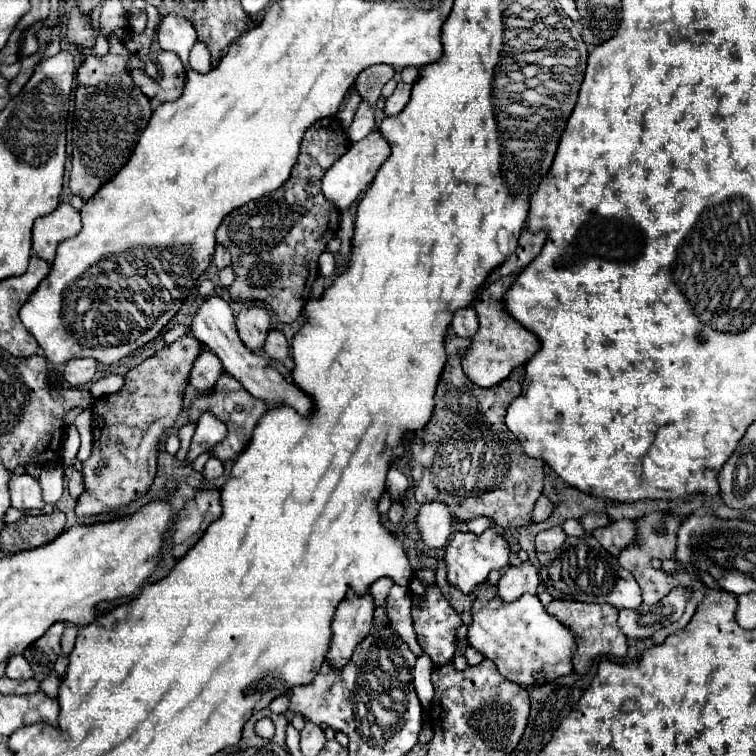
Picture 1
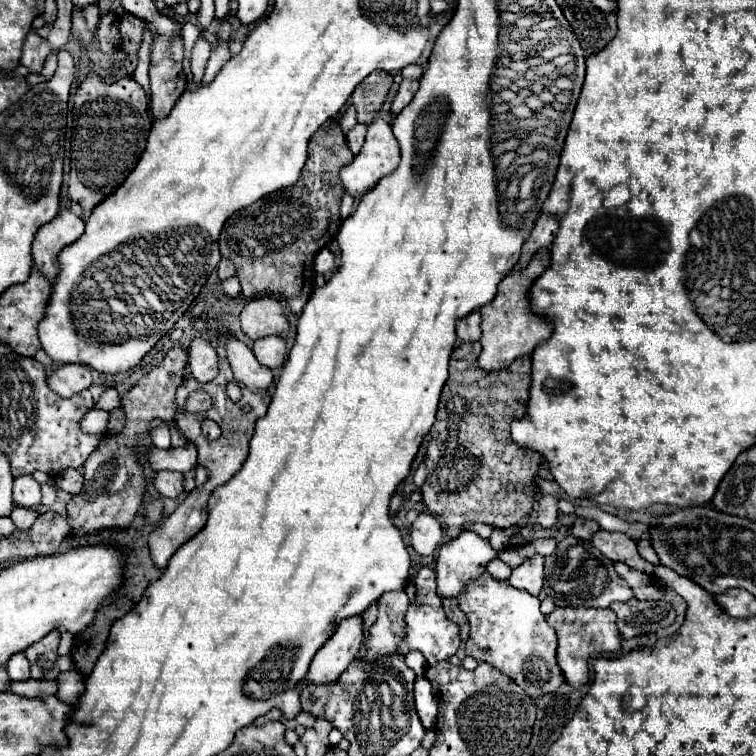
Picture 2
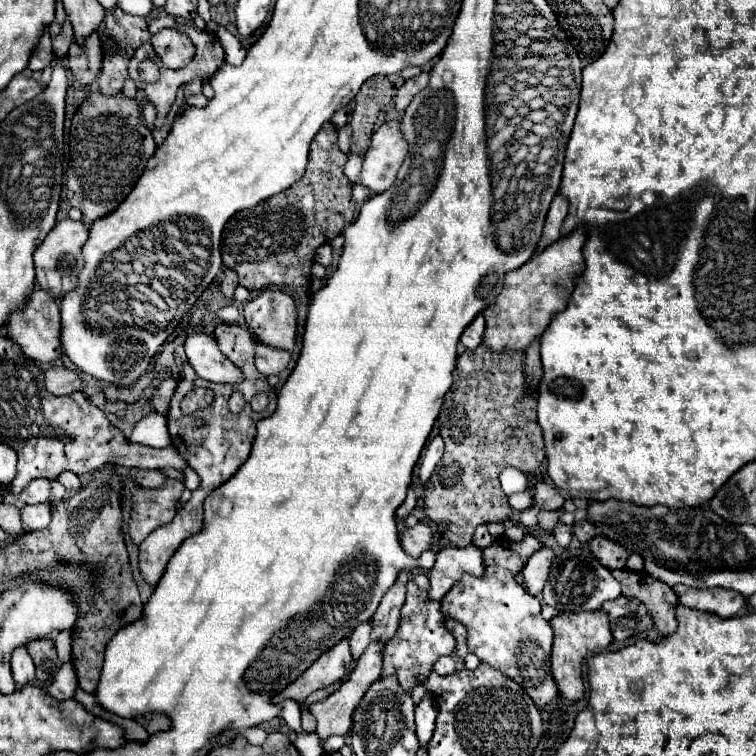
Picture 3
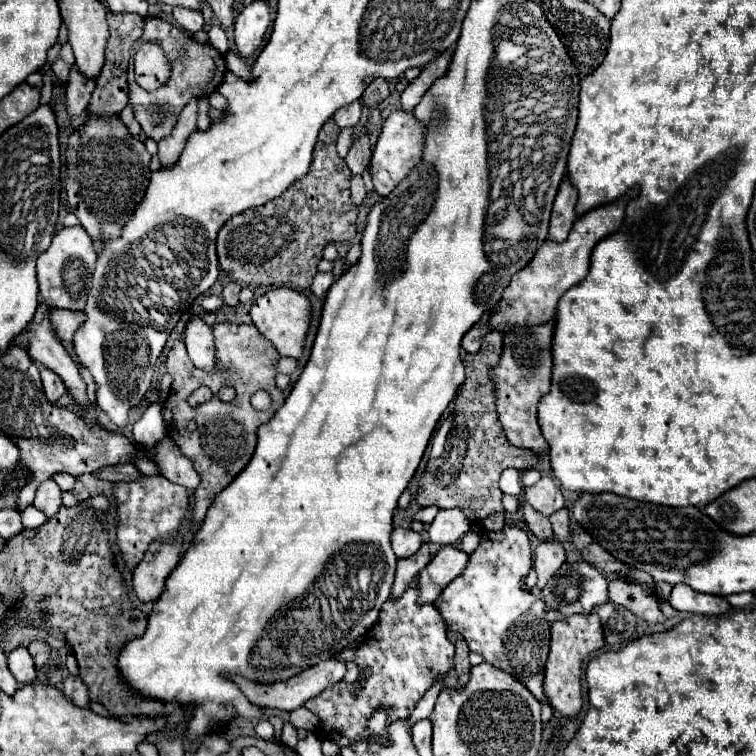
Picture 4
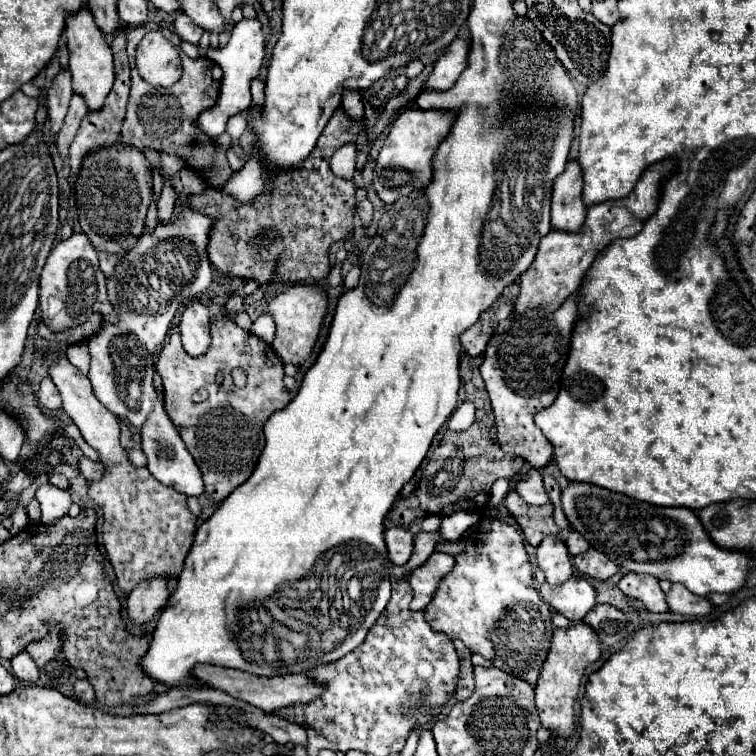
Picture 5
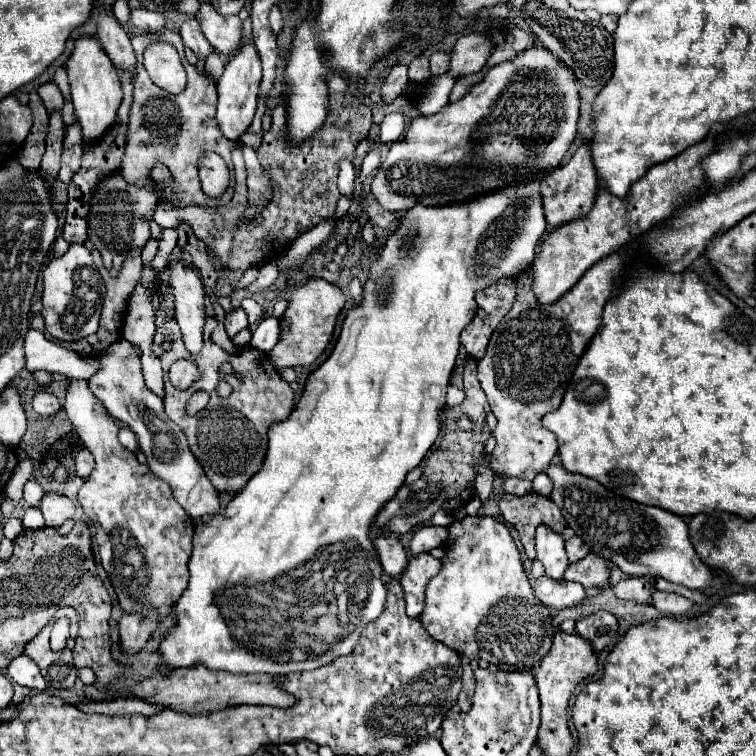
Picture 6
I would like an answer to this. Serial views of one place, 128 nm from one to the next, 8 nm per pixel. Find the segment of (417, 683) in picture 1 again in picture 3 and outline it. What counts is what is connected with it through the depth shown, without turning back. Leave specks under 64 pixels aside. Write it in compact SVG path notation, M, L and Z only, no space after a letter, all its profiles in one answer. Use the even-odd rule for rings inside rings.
M426 694L416 704L416 736L420 744L428 744L434 732L434 720L436 720L436 704L430 694Z

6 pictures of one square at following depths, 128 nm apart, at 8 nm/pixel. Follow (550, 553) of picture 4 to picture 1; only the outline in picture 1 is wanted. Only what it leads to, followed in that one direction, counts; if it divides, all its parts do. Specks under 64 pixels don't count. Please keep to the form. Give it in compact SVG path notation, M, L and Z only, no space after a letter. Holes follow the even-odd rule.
M524 562L520 566L508 566L498 582L498 598L504 602L514 602L522 594L536 594L536 588L540 584L538 570L530 564Z

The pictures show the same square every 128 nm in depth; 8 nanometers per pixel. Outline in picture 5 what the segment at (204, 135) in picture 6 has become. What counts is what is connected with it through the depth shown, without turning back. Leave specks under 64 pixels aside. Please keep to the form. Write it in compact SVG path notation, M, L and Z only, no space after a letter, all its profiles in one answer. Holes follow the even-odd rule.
M142 24L142 26L136 26L130 30L128 34L128 54L130 54L130 64L134 64L134 50L136 48L136 36L144 36L148 34L150 30L158 30L164 34L166 40L170 40L174 44L174 48L180 52L180 58L182 58L182 78L170 86L170 88L154 88L150 84L146 84L138 70L132 70L132 90L130 90L130 98L128 98L128 112L126 112L126 120L124 120L124 126L122 126L122 140L128 142L128 144L134 144L138 150L144 150L144 148L154 148L154 150L168 150L168 152L176 152L180 154L180 158L186 162L186 166L198 170L202 176L204 172L214 172L218 170L218 176L210 176L206 178L208 184L212 186L220 186L222 180L233 172L228 166L228 160L226 160L226 152L214 148L212 140L208 136L204 136L200 132L200 128L196 126L196 120L198 120L198 114L202 110L208 110L216 104L218 100L218 92L220 92L220 84L222 84L222 70L220 66L210 60L210 58L188 58L182 50L180 50L180 38L174 36L170 32L170 28L166 26L160 26L160 24ZM192 144L204 144L204 148L188 148Z

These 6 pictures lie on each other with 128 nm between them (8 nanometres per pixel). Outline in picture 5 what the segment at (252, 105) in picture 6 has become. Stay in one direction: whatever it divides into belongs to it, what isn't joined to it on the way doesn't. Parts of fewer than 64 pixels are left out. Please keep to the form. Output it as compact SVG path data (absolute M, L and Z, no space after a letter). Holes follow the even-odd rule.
M242 18L230 36L230 42L224 48L210 48L210 54L206 54L210 60L214 60L216 64L220 64L224 76L222 76L222 86L220 86L220 98L216 102L214 108L208 108L208 112L200 114L200 130L210 136L216 138L222 132L226 132L226 122L230 116L234 114L242 114L252 106L252 94L250 94L250 80L258 76L258 70L262 66L264 60L264 32L262 32L262 24L258 18Z

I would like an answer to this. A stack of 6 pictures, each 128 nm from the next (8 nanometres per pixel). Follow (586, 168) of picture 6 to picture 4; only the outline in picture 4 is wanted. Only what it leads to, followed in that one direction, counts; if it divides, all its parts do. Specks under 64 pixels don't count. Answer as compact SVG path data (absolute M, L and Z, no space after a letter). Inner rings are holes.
M566 178L560 184L558 196L554 200L552 218L550 218L550 232L548 232L550 240L554 240L554 242L564 242L566 240L566 236L568 236L568 232L570 232L574 220L576 220L576 214L574 214L576 200L578 200L578 194Z

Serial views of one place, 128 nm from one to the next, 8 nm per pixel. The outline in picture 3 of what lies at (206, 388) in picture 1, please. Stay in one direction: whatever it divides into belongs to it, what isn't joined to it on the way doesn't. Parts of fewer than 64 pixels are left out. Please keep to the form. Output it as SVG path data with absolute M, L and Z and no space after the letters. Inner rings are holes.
M190 332L184 350L194 372L208 382L234 384L242 380L240 370L218 350L216 340L204 332Z

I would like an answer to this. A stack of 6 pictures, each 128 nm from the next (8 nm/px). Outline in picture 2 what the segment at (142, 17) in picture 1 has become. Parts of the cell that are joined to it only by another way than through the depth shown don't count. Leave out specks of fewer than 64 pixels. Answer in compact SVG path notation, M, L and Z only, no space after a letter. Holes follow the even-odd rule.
M124 14L120 18L120 34L122 34L122 50L124 52L138 52L142 42L144 22L140 18L132 18L130 14Z

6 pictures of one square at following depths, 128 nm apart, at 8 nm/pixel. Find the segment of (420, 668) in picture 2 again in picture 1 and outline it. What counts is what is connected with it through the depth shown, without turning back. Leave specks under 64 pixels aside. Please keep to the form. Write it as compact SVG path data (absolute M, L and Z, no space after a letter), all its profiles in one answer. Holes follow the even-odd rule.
M392 586L392 590L388 592L388 620L390 626L398 632L398 636L412 648L412 652L416 656L420 656L422 648L416 640L416 632L412 628L412 618L410 618L410 606L412 606L412 596L408 588L400 588L400 586Z

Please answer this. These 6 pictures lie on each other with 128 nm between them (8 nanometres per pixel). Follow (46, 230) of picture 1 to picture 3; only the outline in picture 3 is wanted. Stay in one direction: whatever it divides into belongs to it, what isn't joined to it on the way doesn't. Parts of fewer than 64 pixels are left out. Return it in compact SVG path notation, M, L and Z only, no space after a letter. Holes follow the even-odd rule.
M64 218L60 220L52 232L44 238L44 242L34 252L34 264L36 264L36 282L40 288L44 288L54 298L62 298L68 290L76 288L76 276L82 268L82 254L80 248L88 240L88 228L80 220Z

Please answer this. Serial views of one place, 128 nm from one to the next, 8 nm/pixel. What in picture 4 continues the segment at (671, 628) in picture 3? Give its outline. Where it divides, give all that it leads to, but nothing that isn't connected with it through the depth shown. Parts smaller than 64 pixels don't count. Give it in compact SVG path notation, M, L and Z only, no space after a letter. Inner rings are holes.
M614 578L610 580L610 600L632 610L638 618L646 620L646 622L656 622L656 624L664 624L666 616L660 610L660 598L652 596L644 586L630 582L626 578Z

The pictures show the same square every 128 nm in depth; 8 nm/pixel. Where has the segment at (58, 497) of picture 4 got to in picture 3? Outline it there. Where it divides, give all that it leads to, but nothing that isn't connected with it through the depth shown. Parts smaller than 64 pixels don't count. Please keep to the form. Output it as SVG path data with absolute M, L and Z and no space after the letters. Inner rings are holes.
M46 478L32 480L20 494L20 500L24 504L40 504L50 500L50 482Z

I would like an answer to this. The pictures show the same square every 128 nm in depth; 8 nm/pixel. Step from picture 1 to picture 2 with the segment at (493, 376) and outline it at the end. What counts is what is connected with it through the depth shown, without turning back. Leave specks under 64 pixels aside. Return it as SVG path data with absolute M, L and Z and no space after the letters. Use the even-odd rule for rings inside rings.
M544 248L536 256L532 256L532 260L526 268L522 268L518 272L510 272L508 276L504 276L502 282L498 284L498 292L496 292L494 300L480 308L480 314L482 314L482 338L480 338L482 352L478 356L478 364L482 370L486 370L486 372L506 370L512 364L512 360L516 360L520 356L530 356L532 350L540 342L548 340L548 336L552 334L552 326L528 310L528 298L526 298L530 284L544 272L548 262L550 262L550 256L548 256L548 250Z

